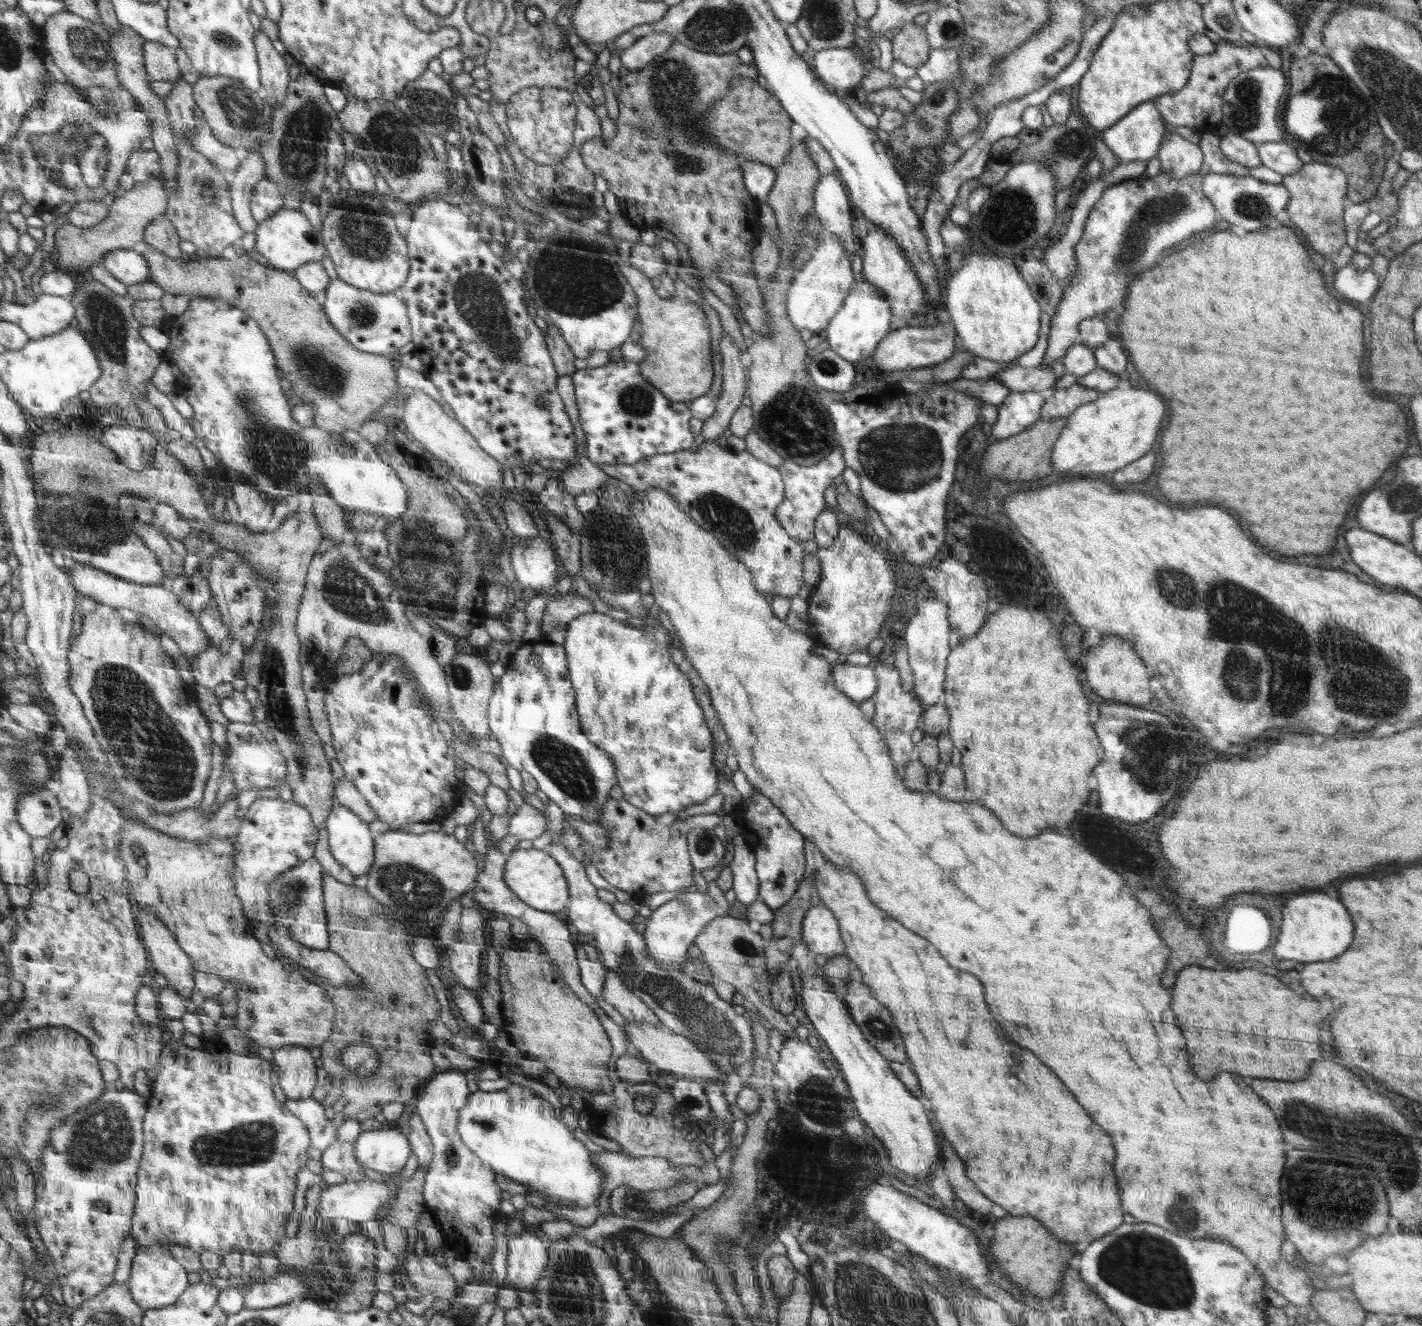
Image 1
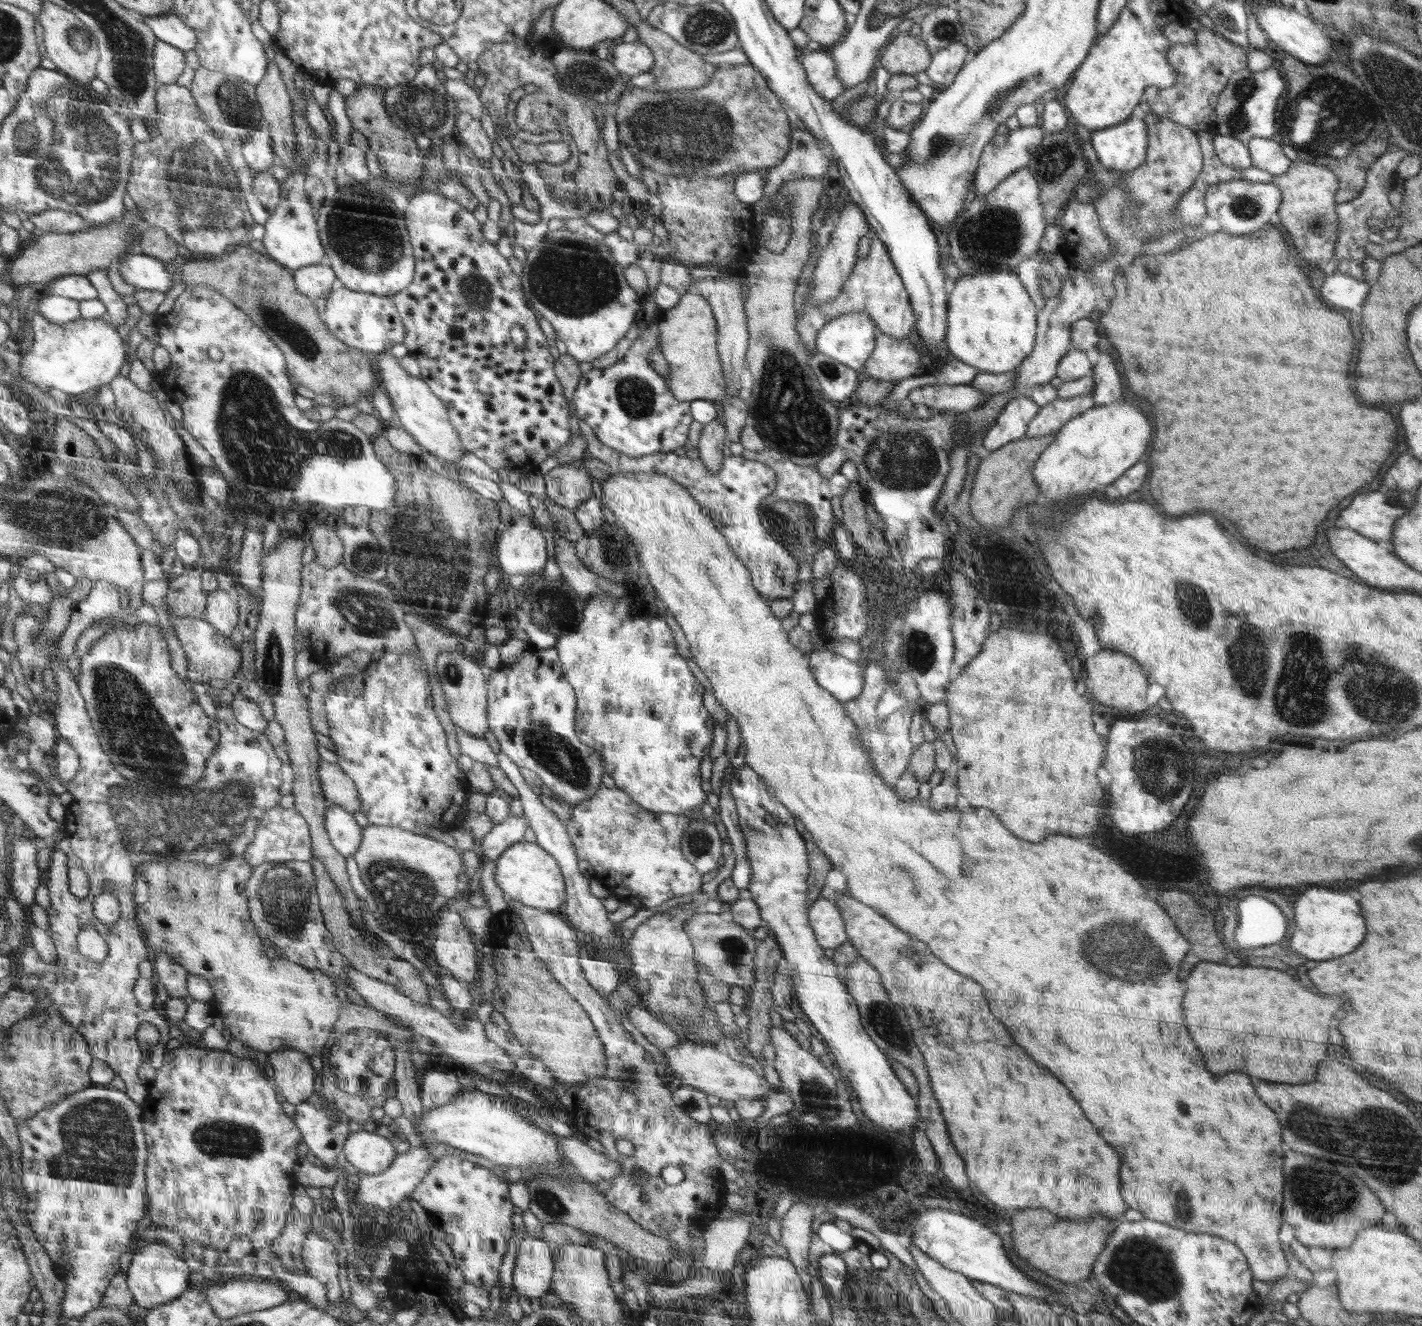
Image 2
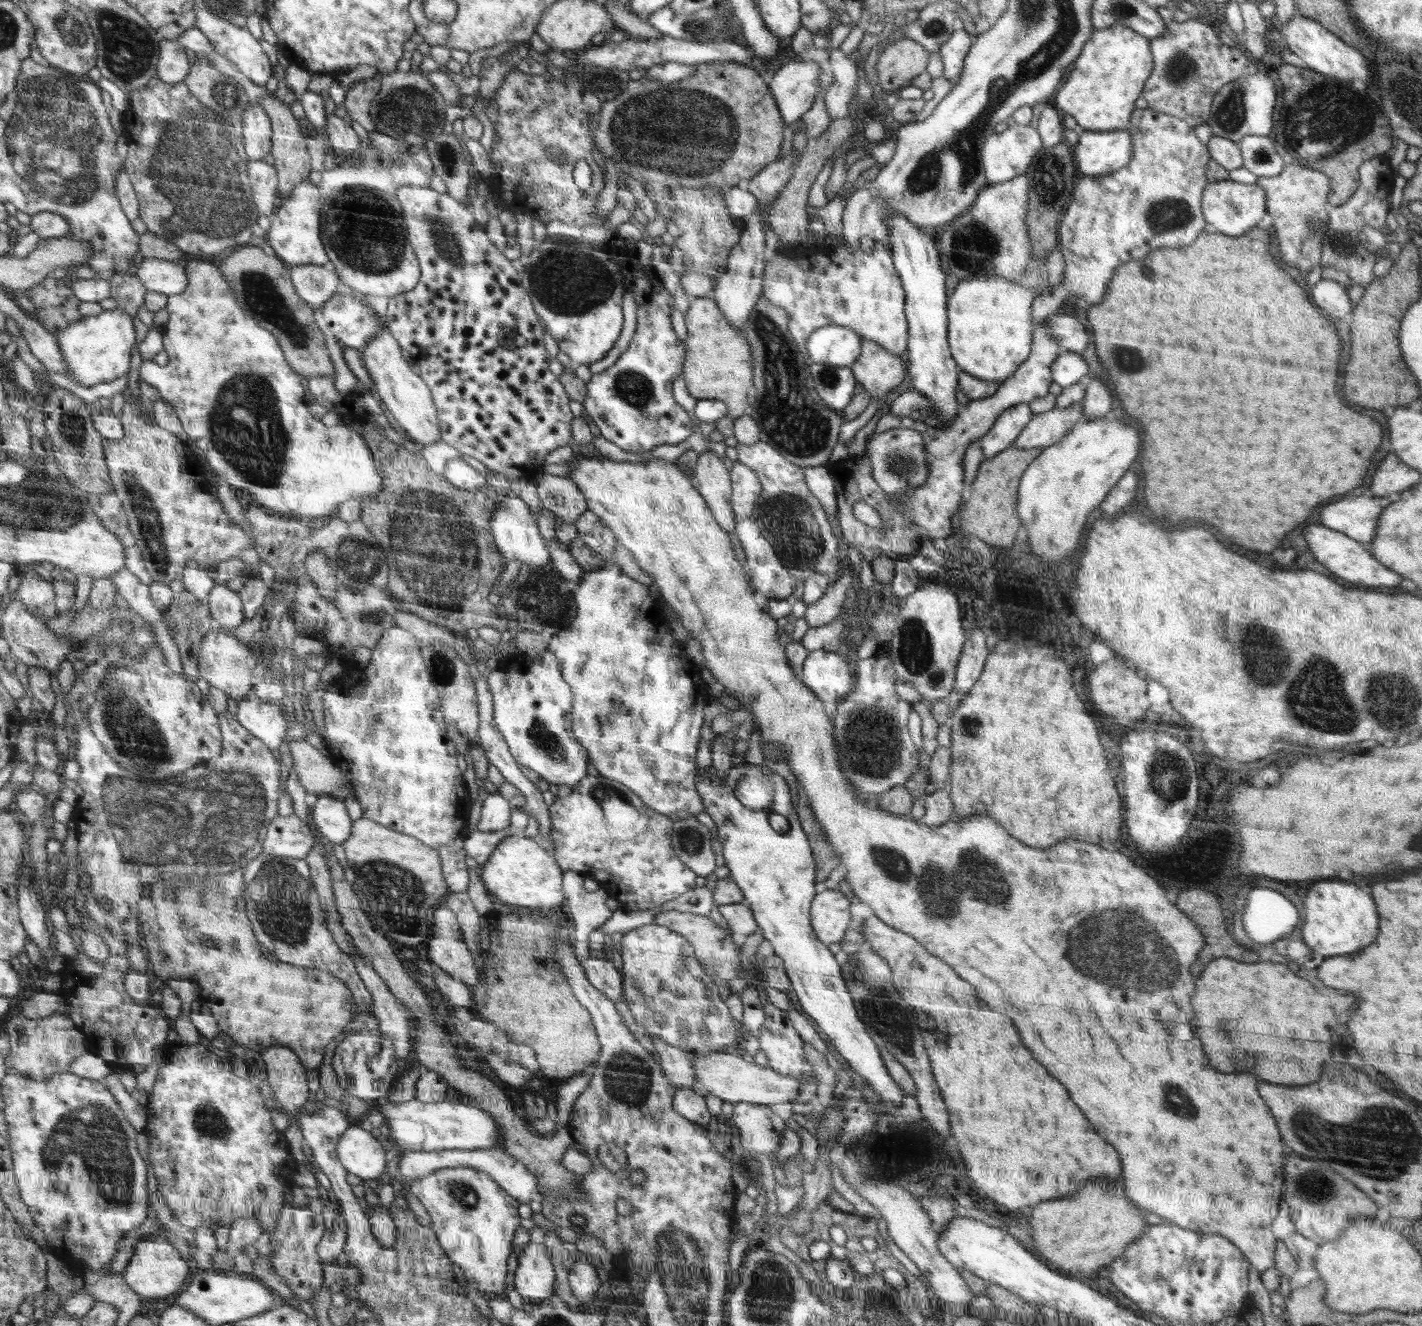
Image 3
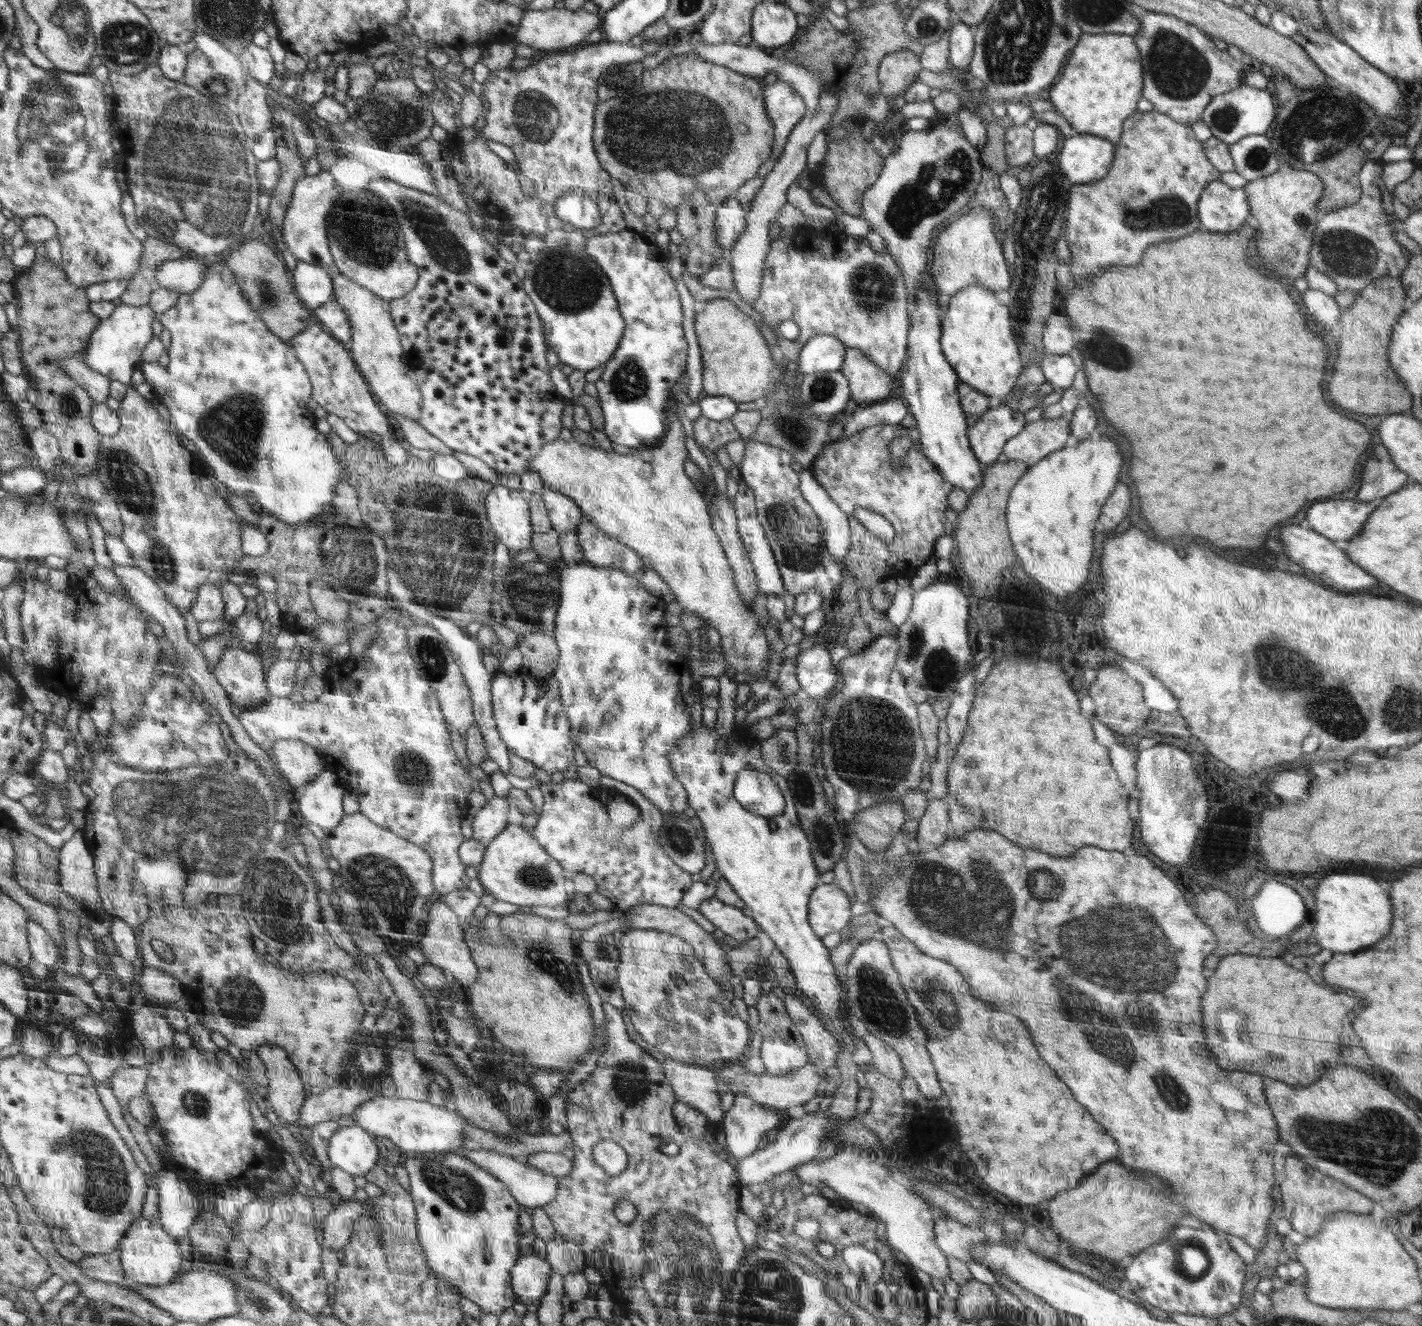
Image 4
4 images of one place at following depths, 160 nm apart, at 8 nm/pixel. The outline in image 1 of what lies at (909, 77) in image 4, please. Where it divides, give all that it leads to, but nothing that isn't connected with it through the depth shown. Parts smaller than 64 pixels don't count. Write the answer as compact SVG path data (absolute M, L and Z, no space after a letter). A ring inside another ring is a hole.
M908 24L892 37L892 55L894 61L918 69L929 60L932 46L929 44L925 28L921 25Z

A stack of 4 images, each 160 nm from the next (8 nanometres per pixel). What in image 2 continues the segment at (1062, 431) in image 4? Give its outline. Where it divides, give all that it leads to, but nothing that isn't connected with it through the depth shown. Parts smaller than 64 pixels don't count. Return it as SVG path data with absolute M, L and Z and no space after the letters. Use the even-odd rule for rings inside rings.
M1090 394L1074 398L1057 398L1038 411L1036 418L1030 422L1025 436L1038 438L1057 434L1069 420L1080 416L1096 406L1096 401Z

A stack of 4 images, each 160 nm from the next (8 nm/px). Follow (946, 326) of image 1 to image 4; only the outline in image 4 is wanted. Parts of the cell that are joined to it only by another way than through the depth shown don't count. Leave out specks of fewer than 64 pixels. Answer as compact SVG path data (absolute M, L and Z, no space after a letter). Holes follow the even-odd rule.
M847 347L845 362L842 363L841 373L847 378L851 394L852 406L864 406L864 402L874 402L886 398L892 390L892 376L884 372L873 360L870 360L861 349Z

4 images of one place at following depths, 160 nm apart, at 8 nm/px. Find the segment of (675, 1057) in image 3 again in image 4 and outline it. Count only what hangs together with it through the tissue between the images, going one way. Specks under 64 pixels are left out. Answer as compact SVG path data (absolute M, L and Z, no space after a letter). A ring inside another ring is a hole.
M667 1059L665 1075L676 1094L677 1101L694 1106L710 1121L723 1120L720 1096L714 1069Z

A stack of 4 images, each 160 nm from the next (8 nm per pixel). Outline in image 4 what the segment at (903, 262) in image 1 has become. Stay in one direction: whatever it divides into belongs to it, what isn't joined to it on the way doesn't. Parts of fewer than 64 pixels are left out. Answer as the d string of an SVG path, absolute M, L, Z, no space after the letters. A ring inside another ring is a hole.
M836 224L819 228L813 225L800 226L789 234L782 234L771 242L766 255L760 294L754 300L754 310L764 324L776 328L784 320L798 324L800 335L796 340L778 340L778 350L783 358L796 361L805 345L819 334L838 336L846 348L858 348L890 376L900 376L907 359L908 290L904 288L902 272L896 258L882 254L869 245L866 238L846 234Z

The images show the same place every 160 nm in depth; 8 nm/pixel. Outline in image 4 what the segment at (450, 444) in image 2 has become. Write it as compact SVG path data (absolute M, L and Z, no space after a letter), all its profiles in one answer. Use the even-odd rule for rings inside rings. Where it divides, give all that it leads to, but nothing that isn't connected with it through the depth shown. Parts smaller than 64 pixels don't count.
M329 273L329 275L333 276L335 301L348 313L349 323L352 324L352 338L349 342L351 344L350 356L355 362L357 369L362 373L371 392L380 398L380 402L385 404L392 414L398 413L417 422L422 408L421 389L410 378L409 369L402 362L401 358L404 349L401 344L400 331L393 320L392 312L387 308L387 302L341 273Z

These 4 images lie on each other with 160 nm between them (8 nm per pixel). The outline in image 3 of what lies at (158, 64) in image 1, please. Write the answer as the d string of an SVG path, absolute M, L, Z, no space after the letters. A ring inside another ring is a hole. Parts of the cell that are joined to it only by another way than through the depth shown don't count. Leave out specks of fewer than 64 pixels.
M164 39L158 76L169 84L185 83L190 72L190 61L186 55L186 45L180 41Z

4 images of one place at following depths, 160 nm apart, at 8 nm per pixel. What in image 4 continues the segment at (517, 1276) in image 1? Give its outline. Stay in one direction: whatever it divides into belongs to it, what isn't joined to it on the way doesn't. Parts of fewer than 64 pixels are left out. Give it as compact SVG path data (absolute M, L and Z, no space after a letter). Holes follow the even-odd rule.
M534 1253L522 1256L512 1269L512 1286L517 1302L532 1302L545 1296L550 1275L552 1268L546 1259L539 1258Z

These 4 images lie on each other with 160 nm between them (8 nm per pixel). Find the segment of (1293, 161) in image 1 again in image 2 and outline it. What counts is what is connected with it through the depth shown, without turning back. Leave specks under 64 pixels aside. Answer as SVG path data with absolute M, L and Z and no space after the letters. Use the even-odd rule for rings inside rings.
M1254 137L1247 142L1252 167L1264 169L1273 175L1284 174L1289 168L1290 160L1284 156L1282 148L1267 138Z

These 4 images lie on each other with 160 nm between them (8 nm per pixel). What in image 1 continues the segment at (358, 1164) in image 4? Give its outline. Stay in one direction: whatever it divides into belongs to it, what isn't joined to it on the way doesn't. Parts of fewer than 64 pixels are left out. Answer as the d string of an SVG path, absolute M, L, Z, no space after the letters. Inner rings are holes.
M398 1124L390 1129L362 1130L354 1143L354 1152L362 1168L388 1176L400 1170L410 1156L411 1145L409 1138L400 1131Z

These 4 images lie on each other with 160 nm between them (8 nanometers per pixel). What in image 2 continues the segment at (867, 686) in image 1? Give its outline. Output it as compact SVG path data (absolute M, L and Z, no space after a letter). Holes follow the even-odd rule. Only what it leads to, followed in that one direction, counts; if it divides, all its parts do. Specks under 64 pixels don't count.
M813 649L808 654L809 668L814 672L818 685L822 686L830 695L836 696L843 704L853 698L856 698L863 690L864 686L864 669L857 661L844 658L832 651L823 649Z

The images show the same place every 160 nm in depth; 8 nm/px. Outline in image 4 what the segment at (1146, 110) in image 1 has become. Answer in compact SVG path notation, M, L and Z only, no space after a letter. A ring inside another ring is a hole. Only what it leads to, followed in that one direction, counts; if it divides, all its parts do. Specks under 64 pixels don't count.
M1073 134L1070 138L1063 137L1060 154L1055 158L1071 185L1085 187L1109 174L1115 152L1116 144L1101 136Z

